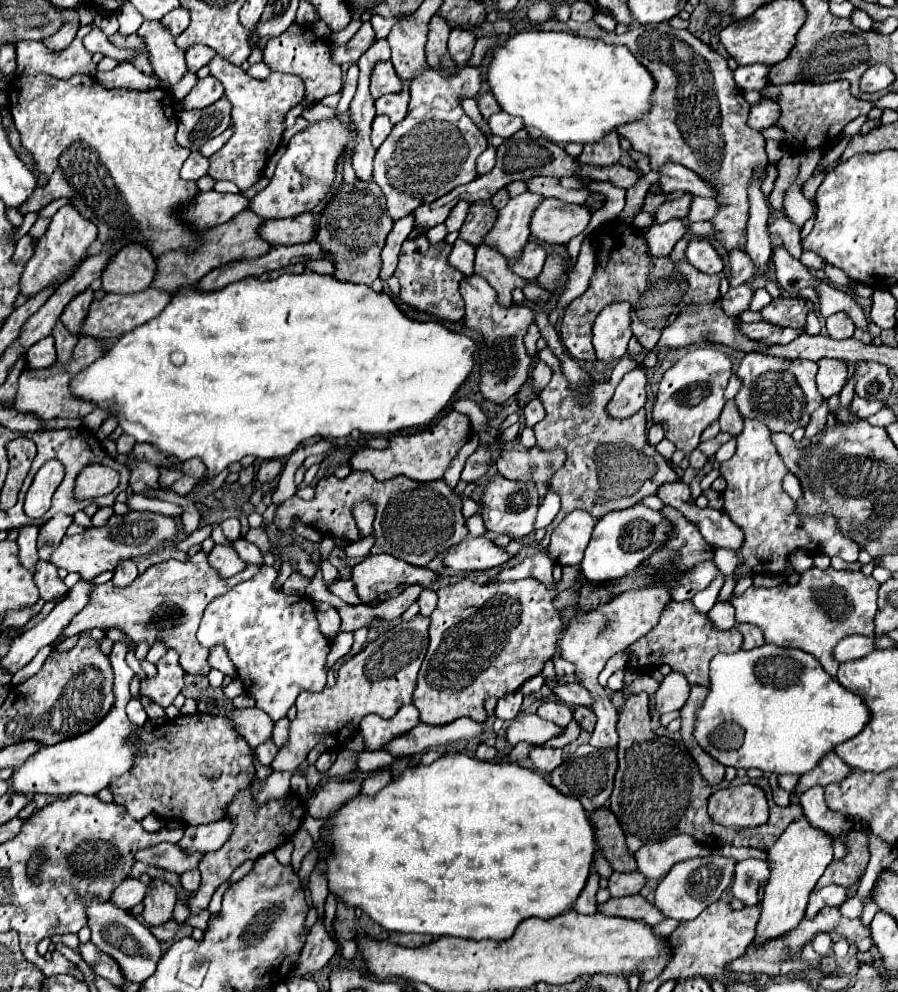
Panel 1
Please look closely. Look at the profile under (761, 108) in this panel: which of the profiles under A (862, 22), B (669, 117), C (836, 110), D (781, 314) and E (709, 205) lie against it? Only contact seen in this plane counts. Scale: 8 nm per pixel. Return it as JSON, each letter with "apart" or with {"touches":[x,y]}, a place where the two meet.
{"A":"apart","B":{"touches":[749,124]},"C":{"touches":[780,108]},"D":"apart","E":"apart"}

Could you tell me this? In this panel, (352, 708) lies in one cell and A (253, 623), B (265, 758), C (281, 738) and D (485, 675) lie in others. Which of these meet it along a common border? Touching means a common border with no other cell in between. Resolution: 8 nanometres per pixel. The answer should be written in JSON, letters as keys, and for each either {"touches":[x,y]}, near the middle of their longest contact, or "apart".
{"A":{"touches":[307,690]},"B":{"touches":[274,757]},"C":{"touches":[288,735]},"D":{"touches":[423,660]}}

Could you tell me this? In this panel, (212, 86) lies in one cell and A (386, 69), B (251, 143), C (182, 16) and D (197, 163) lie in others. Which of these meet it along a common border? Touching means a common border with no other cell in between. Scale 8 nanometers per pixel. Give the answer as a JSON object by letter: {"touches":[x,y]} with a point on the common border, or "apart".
{"A":"apart","B":{"touches":[219,81]},"C":"apart","D":"apart"}

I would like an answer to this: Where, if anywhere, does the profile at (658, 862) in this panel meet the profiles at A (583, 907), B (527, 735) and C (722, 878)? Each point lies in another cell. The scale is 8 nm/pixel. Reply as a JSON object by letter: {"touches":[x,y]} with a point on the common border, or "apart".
{"A":"apart","B":"apart","C":{"touches":[685,860]}}

